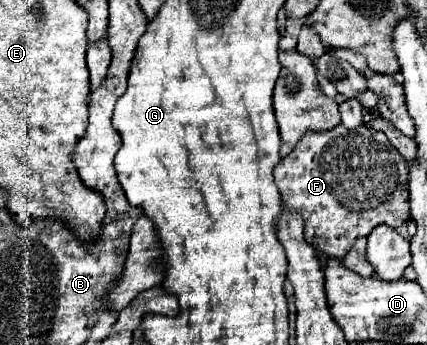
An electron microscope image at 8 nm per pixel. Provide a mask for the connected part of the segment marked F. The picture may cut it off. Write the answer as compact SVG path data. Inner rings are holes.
M337 125L337 129L329 129L325 133L305 133L305 137L293 147L293 151L283 157L281 165L277 165L275 183L283 193L285 209L303 217L305 241L329 257L341 259L357 237L367 237L373 227L381 223L399 227L401 223L411 219L407 189L409 165L397 153L397 149L393 149L385 133L365 125L357 131L349 131L345 129L345 125Z

